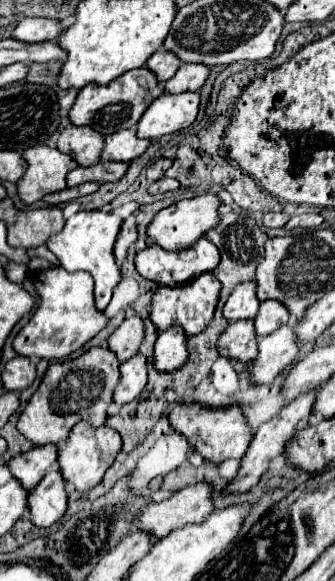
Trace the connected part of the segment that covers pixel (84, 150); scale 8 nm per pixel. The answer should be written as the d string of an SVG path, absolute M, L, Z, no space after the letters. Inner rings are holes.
M88 126L66 128L60 132L58 138L58 150L74 156L80 166L92 166L100 162L104 144L106 144L104 136L100 136L100 132Z

